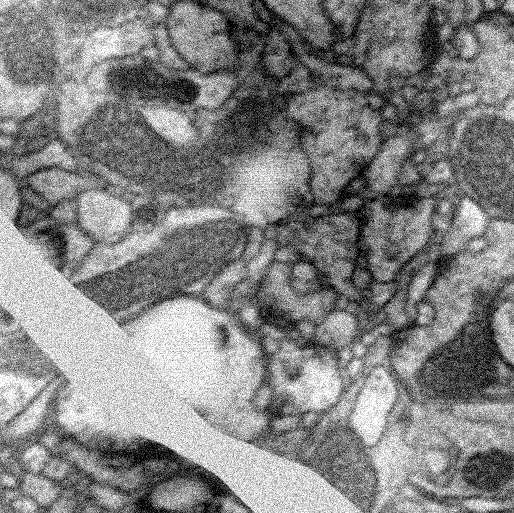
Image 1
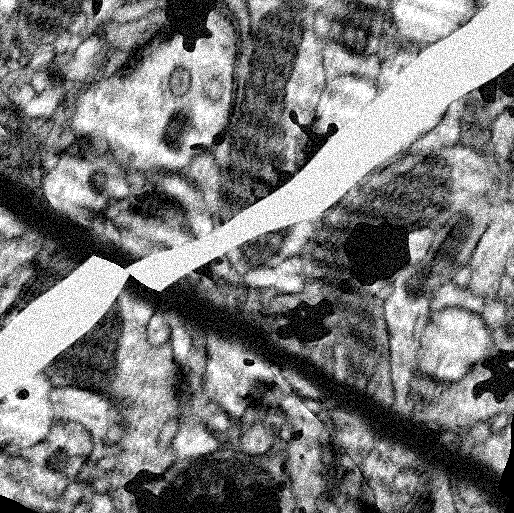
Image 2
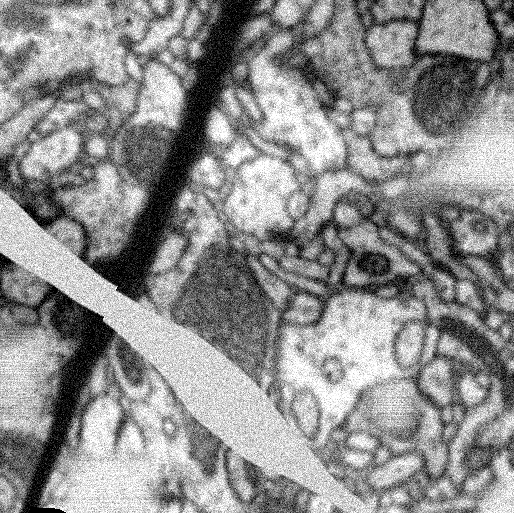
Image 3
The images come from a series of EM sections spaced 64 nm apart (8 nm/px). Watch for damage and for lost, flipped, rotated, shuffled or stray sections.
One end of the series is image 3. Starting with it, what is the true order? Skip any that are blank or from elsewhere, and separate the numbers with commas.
3, 2, 1

